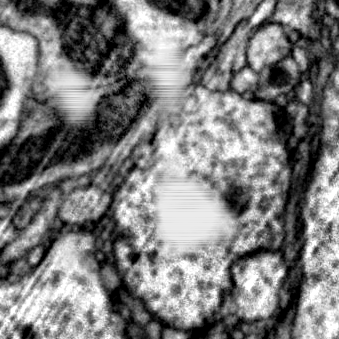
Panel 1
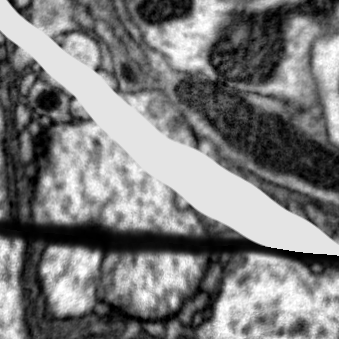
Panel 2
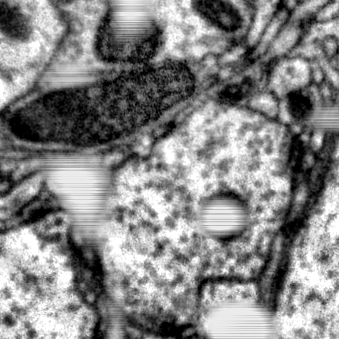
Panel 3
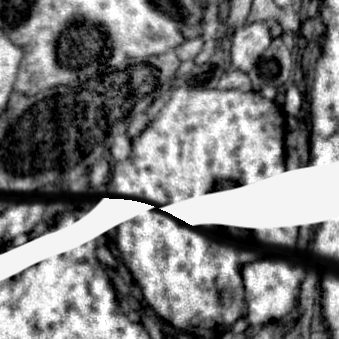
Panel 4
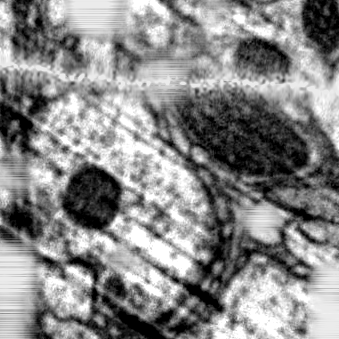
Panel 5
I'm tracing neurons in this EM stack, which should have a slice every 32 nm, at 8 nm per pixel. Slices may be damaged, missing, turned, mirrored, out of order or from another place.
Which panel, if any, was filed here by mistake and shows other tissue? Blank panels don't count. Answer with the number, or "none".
none

